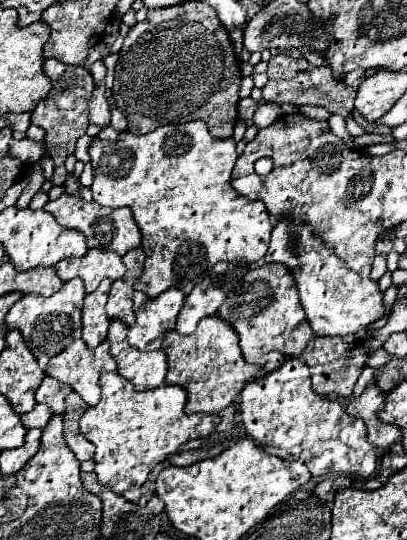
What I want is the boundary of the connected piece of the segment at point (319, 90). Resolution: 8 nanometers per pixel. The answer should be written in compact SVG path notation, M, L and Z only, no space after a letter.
M272 55L268 63L268 83L262 89L264 101L268 103L294 103L294 105L322 105L330 113L338 113L346 117L354 109L354 97L356 89L344 89L348 85L336 81L332 77L332 69L328 65L324 67L314 67L310 65L304 57L294 57L294 55Z

